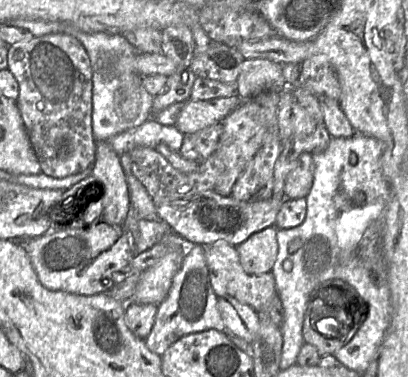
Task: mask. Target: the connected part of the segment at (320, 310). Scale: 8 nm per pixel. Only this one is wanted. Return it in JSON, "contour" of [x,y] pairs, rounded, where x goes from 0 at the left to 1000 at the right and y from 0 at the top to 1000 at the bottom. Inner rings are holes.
{"contour":[[[824,737],[801,743],[760,782],[743,851],[743,902],[770,918],[787,947],[816,942],[863,899],[895,841],[897,809],[860,756]]]}

